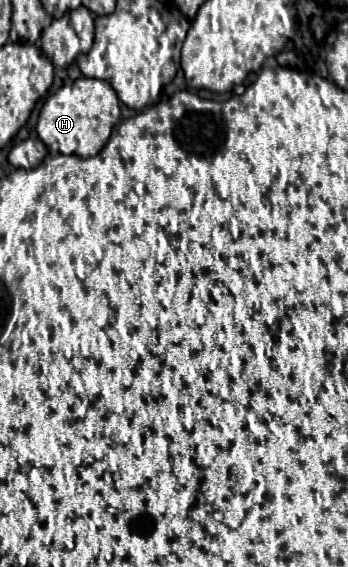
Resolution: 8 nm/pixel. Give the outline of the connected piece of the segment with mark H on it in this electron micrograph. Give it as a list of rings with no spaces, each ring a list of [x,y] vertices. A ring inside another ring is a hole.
[[[81,76],[71,86],[59,88],[45,100],[37,120],[37,134],[49,150],[89,158],[99,154],[99,150],[107,144],[119,116],[119,98],[113,92],[111,84],[105,80]]]

